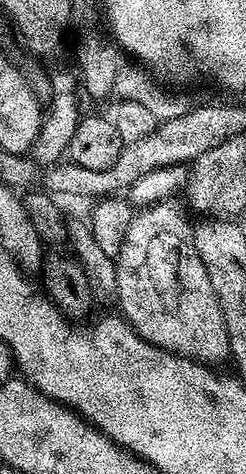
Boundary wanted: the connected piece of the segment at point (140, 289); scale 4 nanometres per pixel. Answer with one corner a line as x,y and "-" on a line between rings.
155,204
139,209
135,213
134,219
130,221
130,227
124,236
124,244
116,255
118,269
116,272
116,284
118,285
116,302
122,305
123,311
121,310
121,313
124,315
126,321
130,323
130,327
146,342
151,342
153,346
159,346
161,350
167,350
185,358
192,358
195,362
222,364
218,362
227,361
230,358
230,341
228,340
228,328
224,324
224,312
216,300
216,292
212,288
212,280
208,280
208,272
204,272
204,264
196,252
191,223
189,221
186,223
185,216
176,207
170,205

